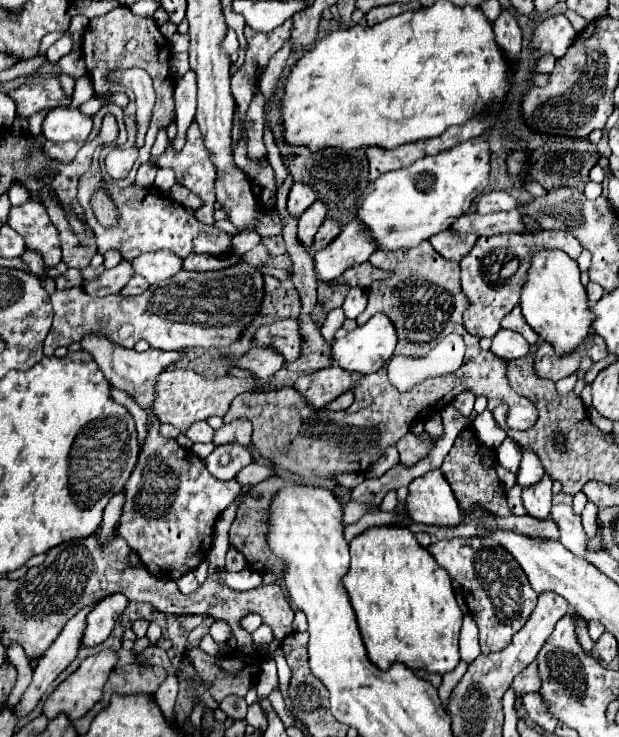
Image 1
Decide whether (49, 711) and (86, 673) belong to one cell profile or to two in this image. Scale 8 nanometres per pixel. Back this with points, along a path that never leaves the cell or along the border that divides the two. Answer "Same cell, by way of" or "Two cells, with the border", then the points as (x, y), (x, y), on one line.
Same cell, by way of (71, 697)

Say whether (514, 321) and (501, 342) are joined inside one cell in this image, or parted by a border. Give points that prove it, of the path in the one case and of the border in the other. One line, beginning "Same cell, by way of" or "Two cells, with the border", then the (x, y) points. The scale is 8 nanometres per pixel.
Two cells, with the border (501, 328), (517, 331), (520, 335), (523, 335), (523, 338), (527, 339), (531, 346)

